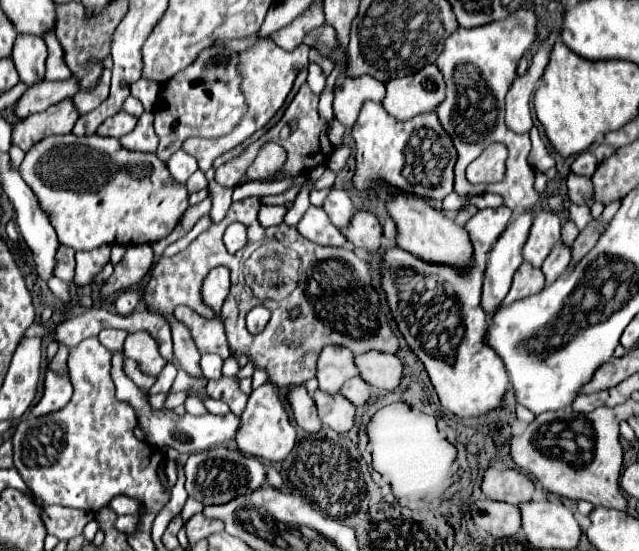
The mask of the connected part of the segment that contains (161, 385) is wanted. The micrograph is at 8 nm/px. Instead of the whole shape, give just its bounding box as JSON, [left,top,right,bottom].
[150,363,178,393]

